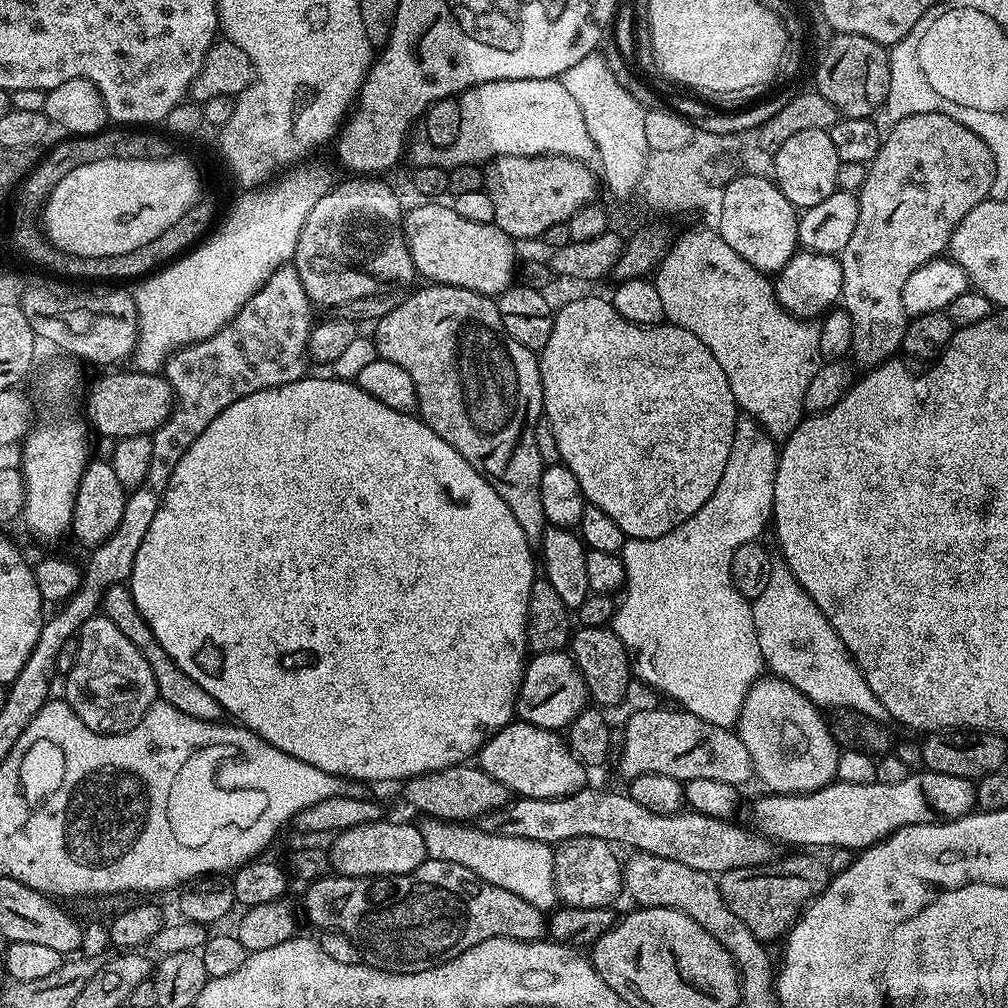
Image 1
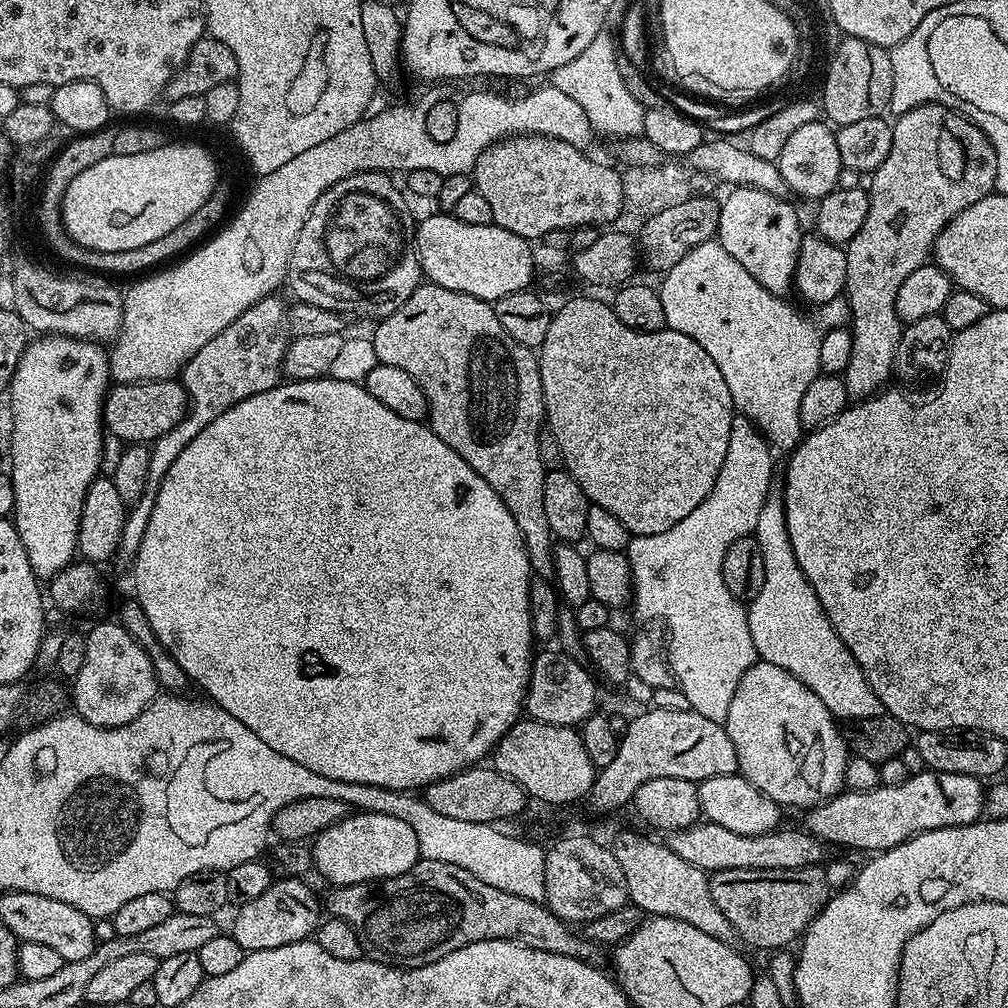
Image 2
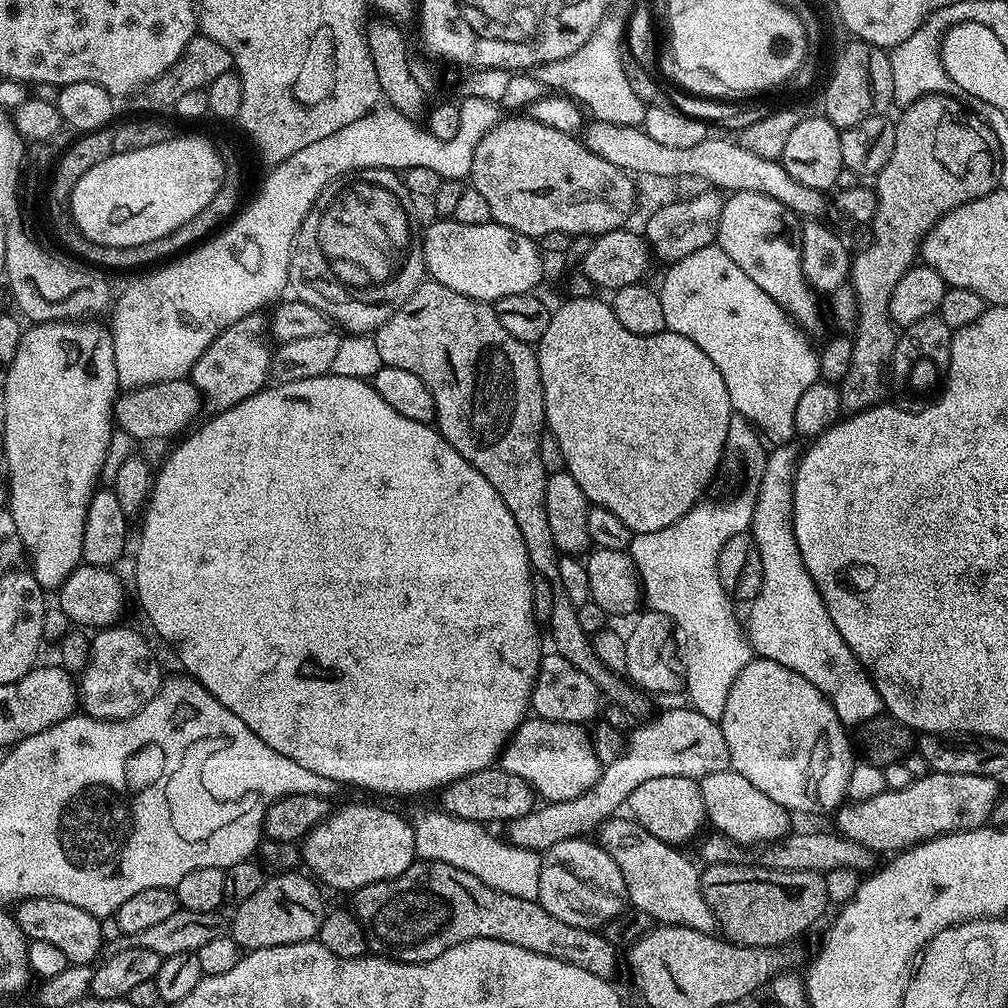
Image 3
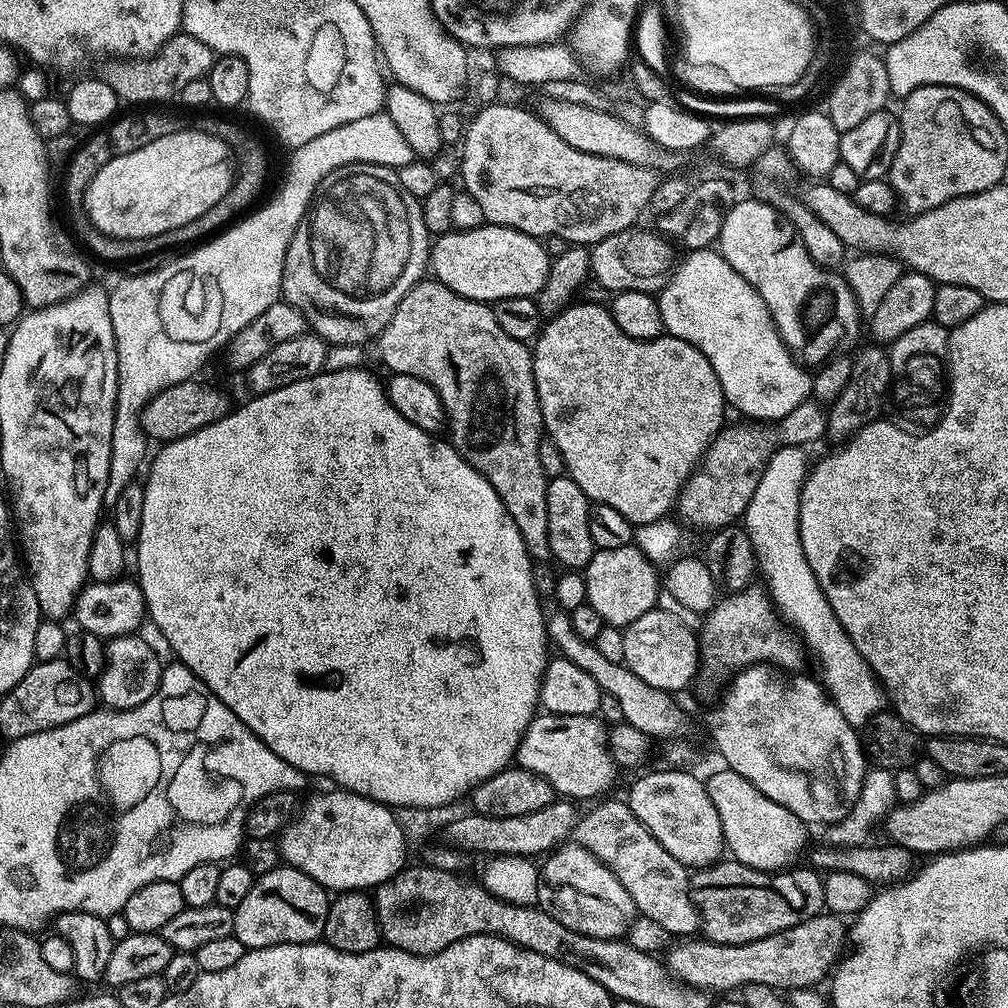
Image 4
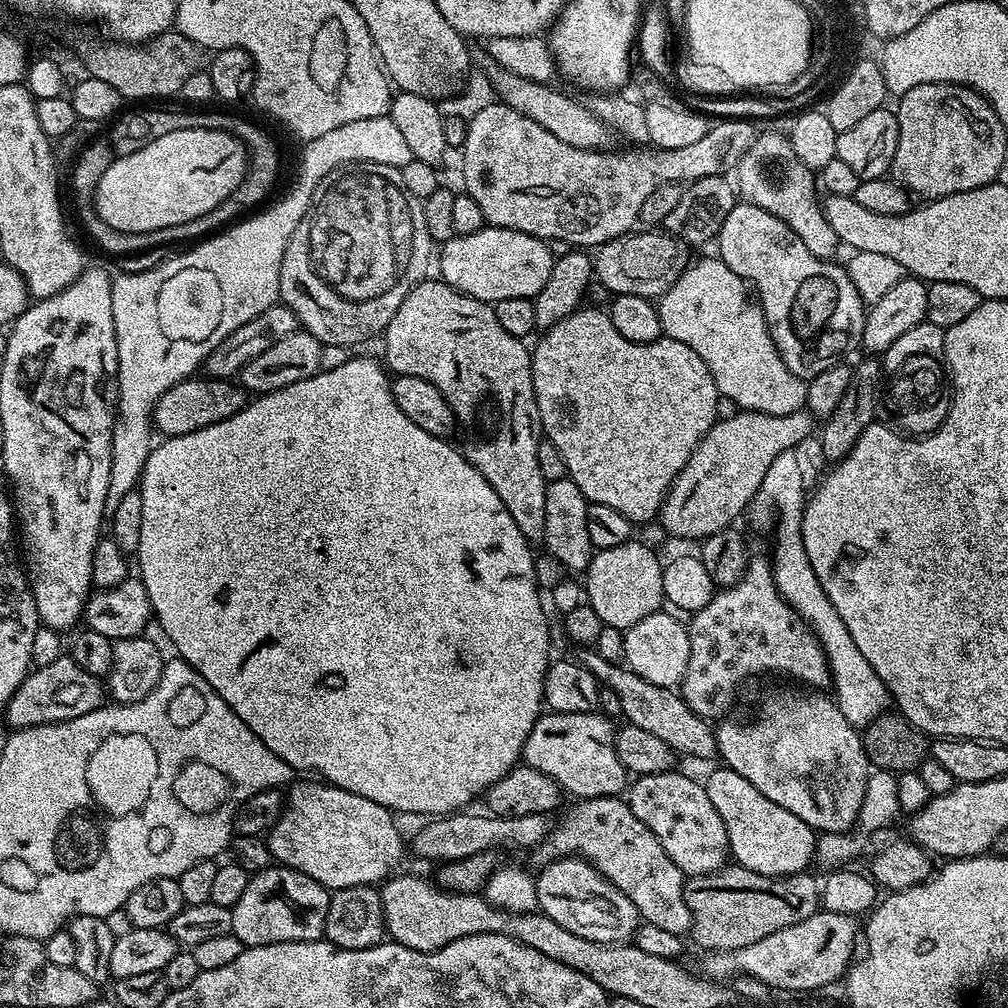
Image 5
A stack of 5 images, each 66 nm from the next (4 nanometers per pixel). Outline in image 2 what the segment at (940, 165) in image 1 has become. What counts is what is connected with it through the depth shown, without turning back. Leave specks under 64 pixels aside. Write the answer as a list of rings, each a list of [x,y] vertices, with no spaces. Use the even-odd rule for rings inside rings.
[[[944,102],[934,104],[920,104],[917,108],[911,108],[909,112],[901,112],[895,117],[892,124],[892,141],[890,142],[890,154],[886,154],[886,162],[882,162],[882,166],[878,166],[878,170],[871,173],[872,188],[868,192],[870,198],[870,210],[866,214],[866,222],[862,222],[862,230],[858,230],[858,234],[854,234],[854,238],[848,241],[846,245],[846,297],[848,296],[848,308],[852,311],[852,324],[850,323],[850,331],[853,338],[853,354],[850,355],[849,365],[846,366],[842,373],[844,377],[844,385],[848,391],[849,397],[853,401],[867,400],[868,397],[877,395],[881,391],[880,388],[891,377],[894,372],[896,362],[896,351],[898,350],[898,342],[902,331],[902,322],[896,313],[896,298],[898,296],[898,286],[902,286],[902,282],[906,282],[906,278],[910,278],[910,274],[914,274],[914,270],[918,270],[920,265],[929,259],[930,253],[933,251],[938,234],[944,227],[951,222],[962,210],[966,210],[966,206],[974,206],[974,202],[978,202],[982,198],[993,195],[996,192],[996,175],[998,174],[998,158],[994,146],[990,142],[987,134],[979,128],[976,123],[969,120],[963,111],[956,112]]]

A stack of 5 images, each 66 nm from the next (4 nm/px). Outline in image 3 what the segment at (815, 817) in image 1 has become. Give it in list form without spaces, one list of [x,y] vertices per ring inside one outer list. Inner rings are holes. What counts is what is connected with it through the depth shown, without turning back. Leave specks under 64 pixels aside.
[[[930,771],[926,776],[913,779],[906,790],[885,790],[868,801],[861,803],[848,802],[835,813],[835,827],[840,835],[866,846],[877,854],[899,854],[907,849],[915,848],[918,844],[925,844],[935,836],[944,836],[947,832],[968,832],[971,828],[979,828],[989,823],[992,808],[995,807],[1001,795],[997,777],[975,776],[974,774],[942,774]]]

